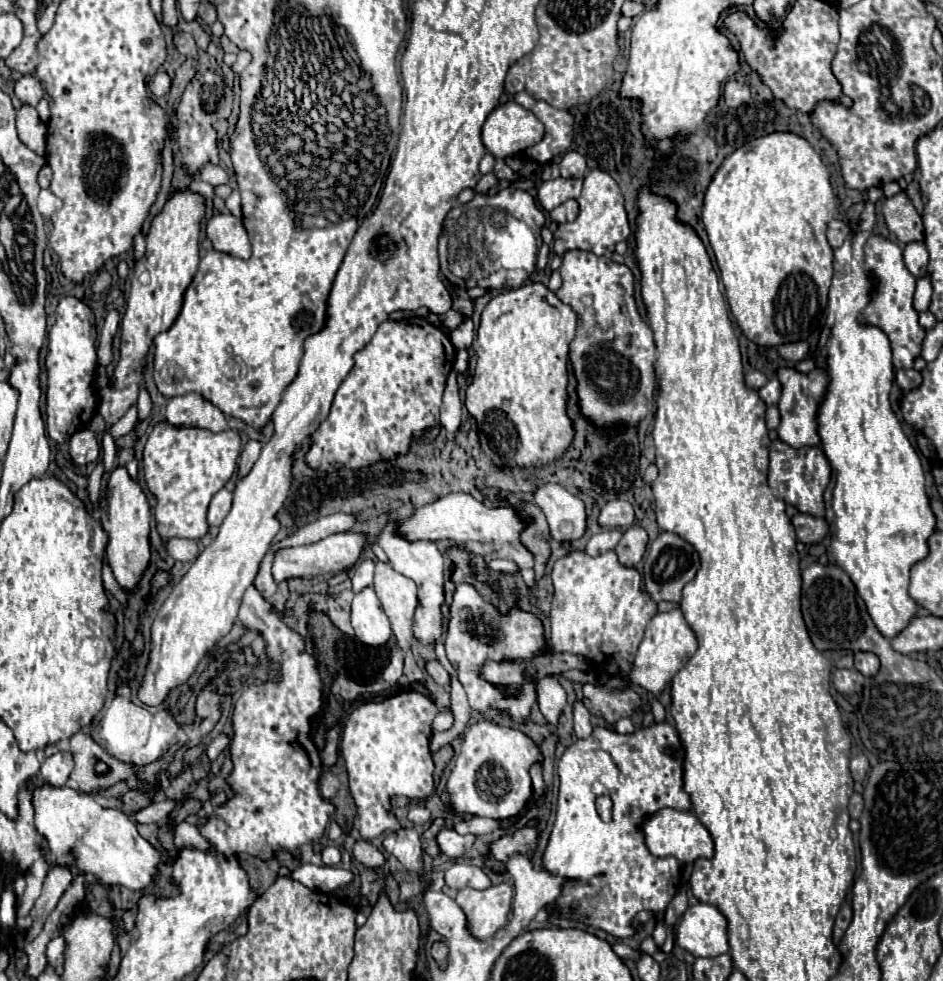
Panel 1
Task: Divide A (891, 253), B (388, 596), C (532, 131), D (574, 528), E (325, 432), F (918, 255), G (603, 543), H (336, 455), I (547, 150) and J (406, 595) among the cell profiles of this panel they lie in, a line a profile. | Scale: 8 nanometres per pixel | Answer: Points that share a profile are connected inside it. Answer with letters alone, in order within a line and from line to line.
A
B J
C
D
E H
F
G
I

